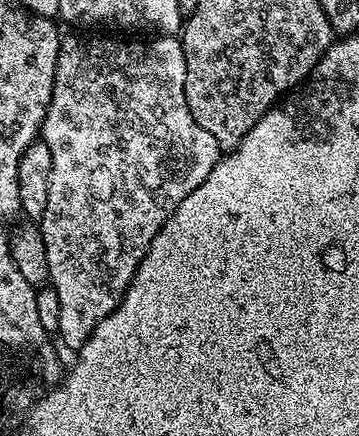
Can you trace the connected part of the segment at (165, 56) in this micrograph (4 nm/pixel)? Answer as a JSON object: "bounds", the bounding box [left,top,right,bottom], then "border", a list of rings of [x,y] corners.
{"bounds":[37,36,221,352],"border":[[[155,36],[152,42],[118,42],[115,38],[71,38],[62,43],[57,56],[57,72],[53,80],[53,96],[47,105],[45,120],[41,127],[41,140],[49,148],[49,156],[53,156],[53,168],[49,168],[49,200],[45,203],[45,212],[38,219],[37,225],[45,240],[45,260],[49,260],[47,273],[49,284],[57,292],[57,300],[61,300],[61,324],[57,331],[60,343],[78,352],[89,340],[93,328],[105,316],[109,316],[119,306],[123,293],[133,280],[149,244],[155,239],[157,232],[165,224],[165,220],[177,208],[181,200],[193,188],[200,186],[213,172],[221,157],[221,147],[197,120],[193,120],[193,112],[189,112],[185,100],[185,56],[183,44],[175,36]]]}

